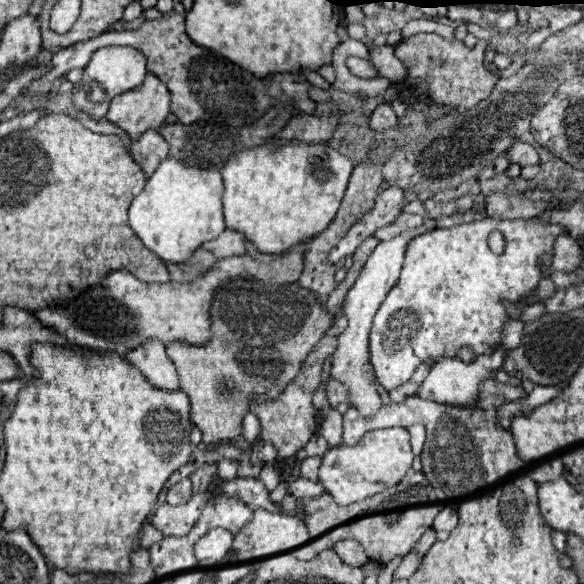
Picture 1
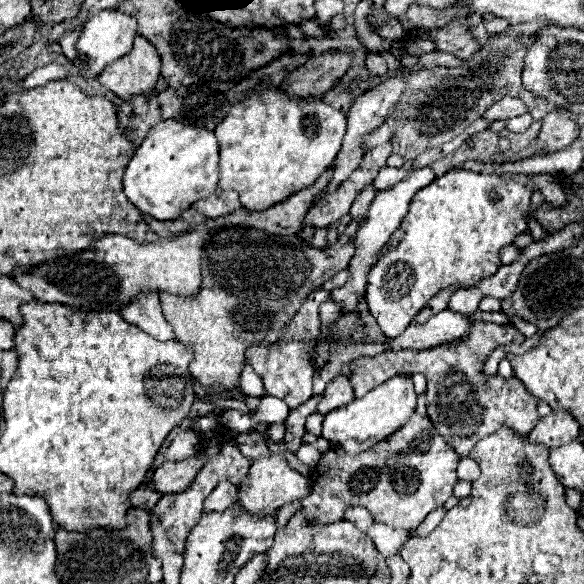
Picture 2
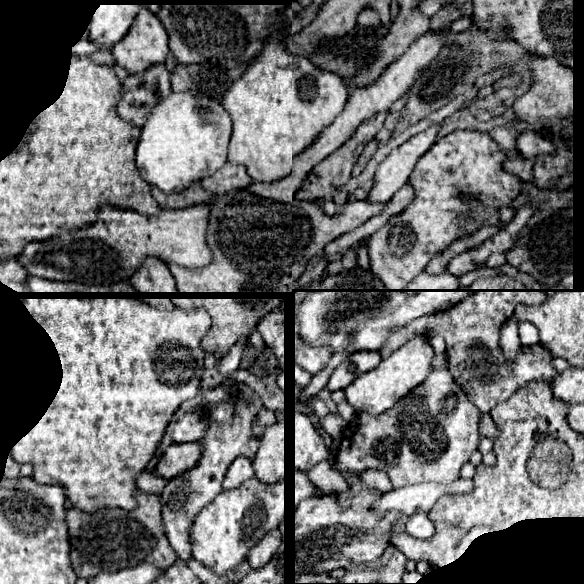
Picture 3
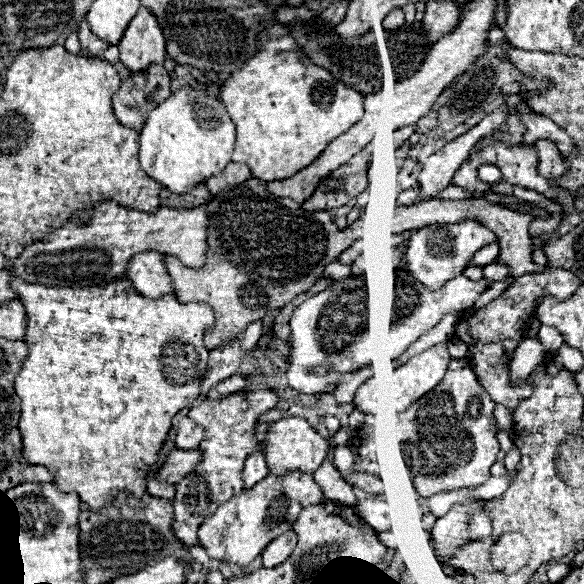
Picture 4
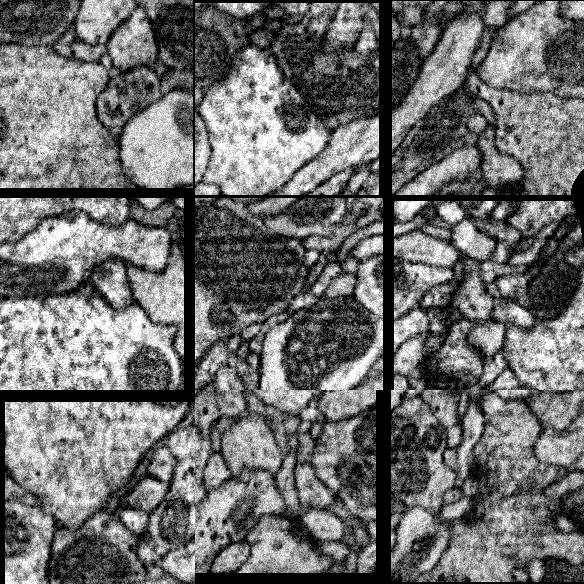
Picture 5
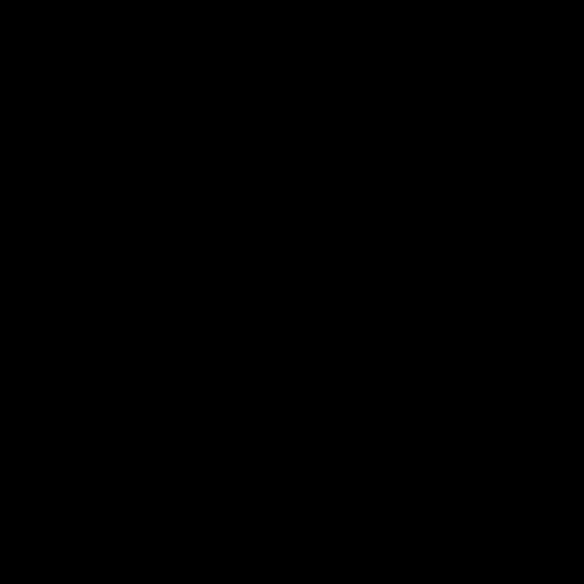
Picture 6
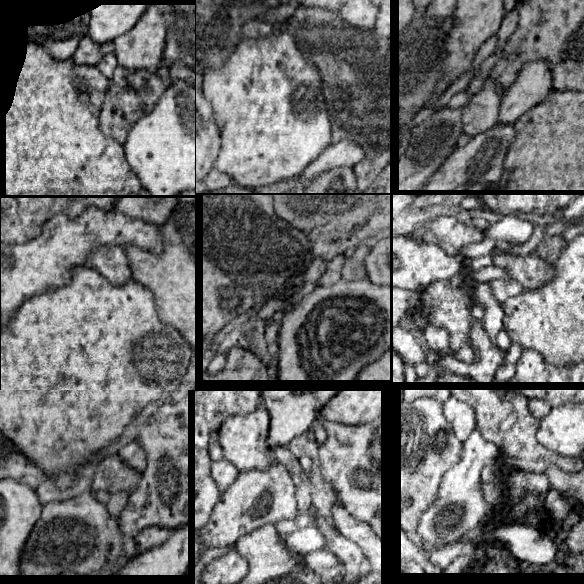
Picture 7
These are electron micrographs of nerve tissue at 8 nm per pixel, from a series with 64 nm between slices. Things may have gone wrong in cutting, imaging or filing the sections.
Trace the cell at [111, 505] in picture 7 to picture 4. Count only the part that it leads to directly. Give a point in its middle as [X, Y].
[160, 490]

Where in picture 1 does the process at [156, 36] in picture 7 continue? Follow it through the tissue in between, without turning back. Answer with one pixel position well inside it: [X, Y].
[147, 109]

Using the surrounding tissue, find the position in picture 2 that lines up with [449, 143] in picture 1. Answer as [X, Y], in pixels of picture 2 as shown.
[440, 96]

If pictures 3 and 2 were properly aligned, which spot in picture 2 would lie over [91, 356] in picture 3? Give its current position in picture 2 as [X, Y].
[81, 372]

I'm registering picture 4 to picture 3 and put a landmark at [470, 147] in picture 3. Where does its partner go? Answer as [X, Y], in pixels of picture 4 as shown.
[509, 151]

